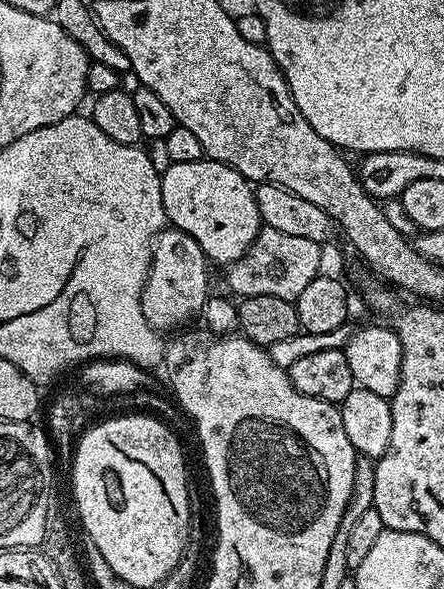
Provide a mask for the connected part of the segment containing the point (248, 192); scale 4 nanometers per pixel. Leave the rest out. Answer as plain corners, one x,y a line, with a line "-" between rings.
215,159
172,163
162,172
161,197
168,224
183,230
201,247
212,264
236,263
261,229
255,187
237,169

